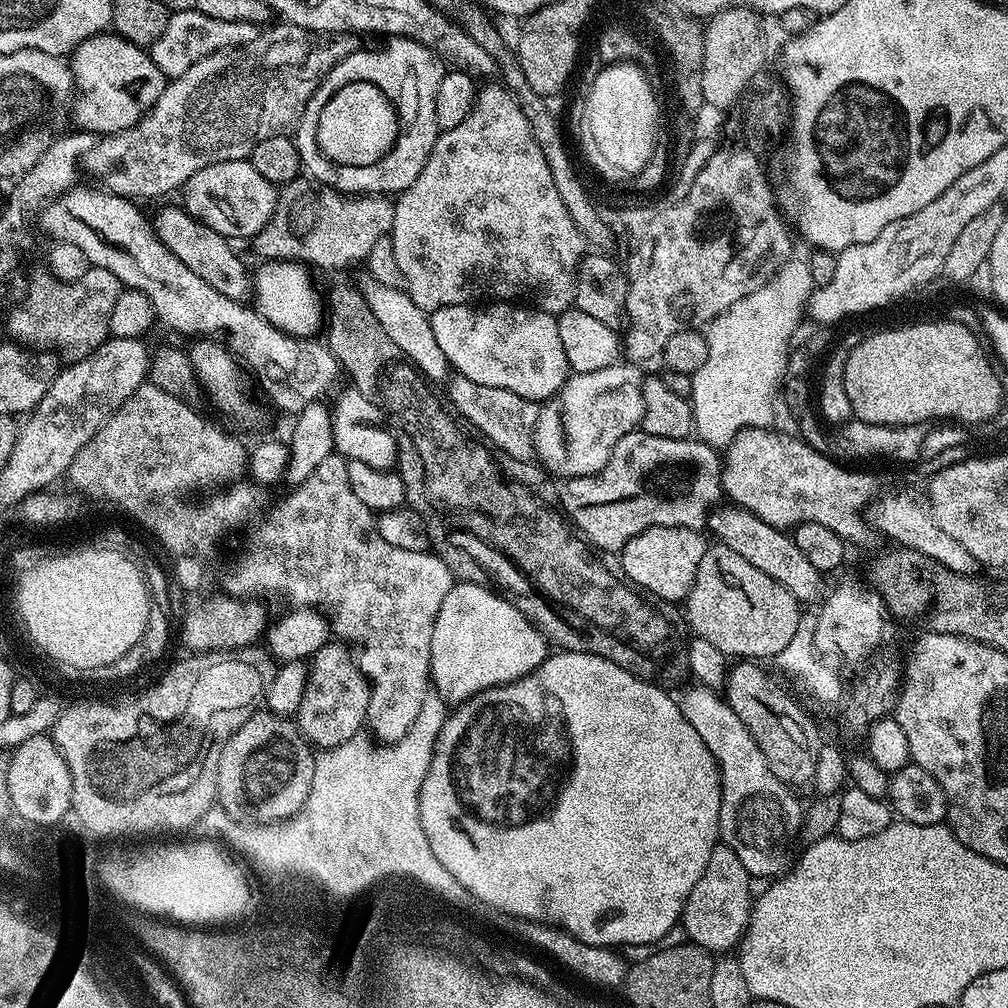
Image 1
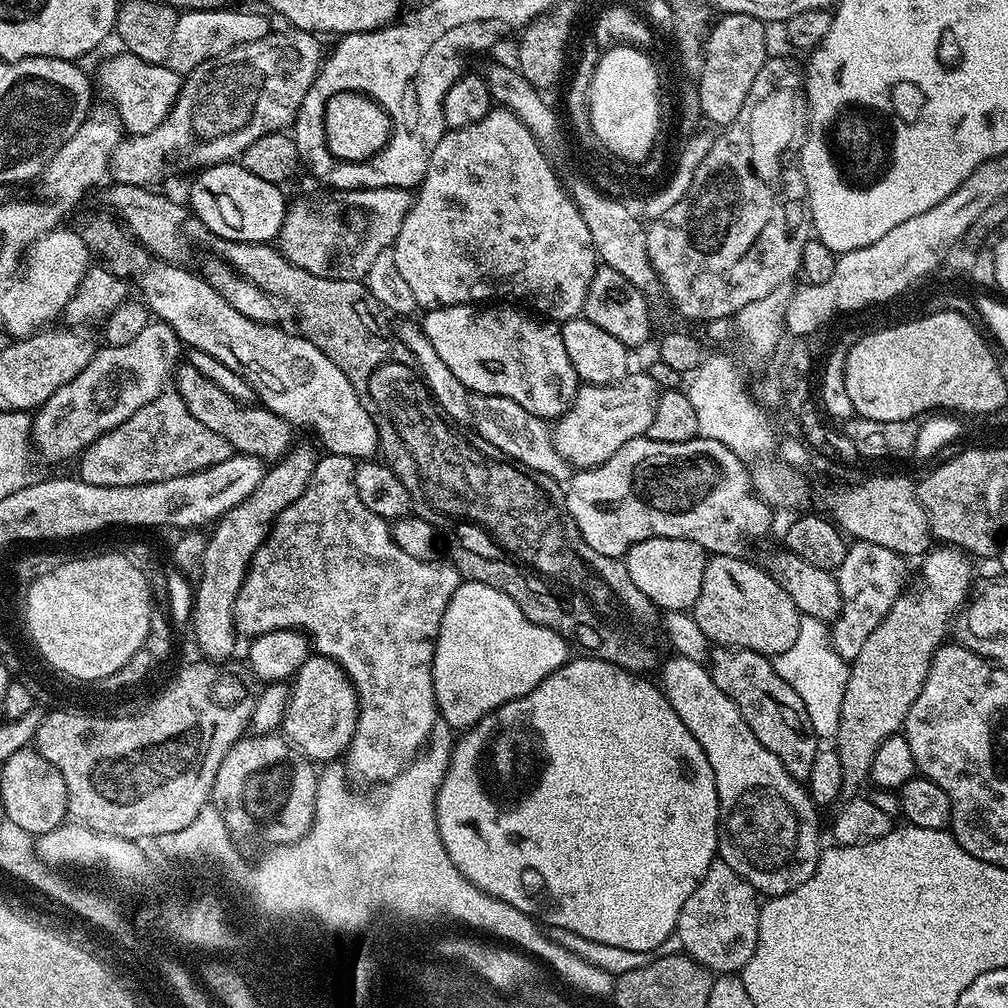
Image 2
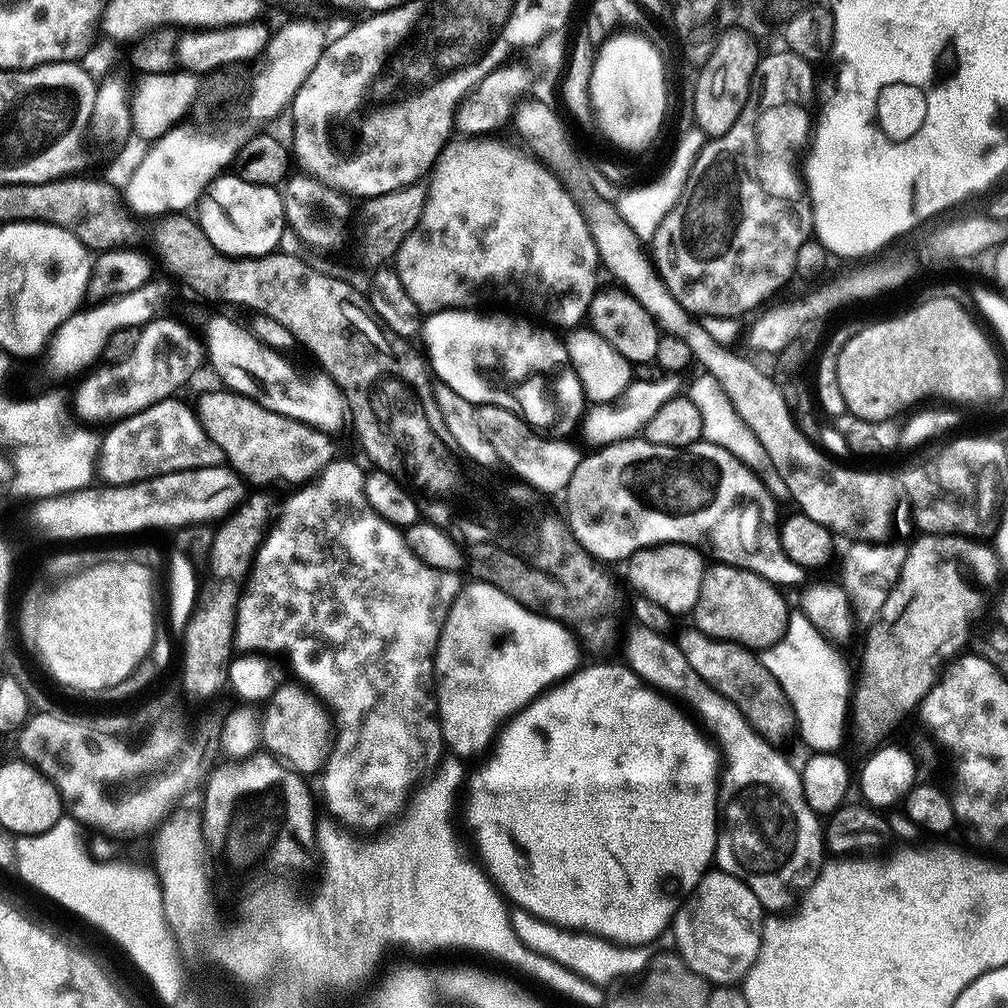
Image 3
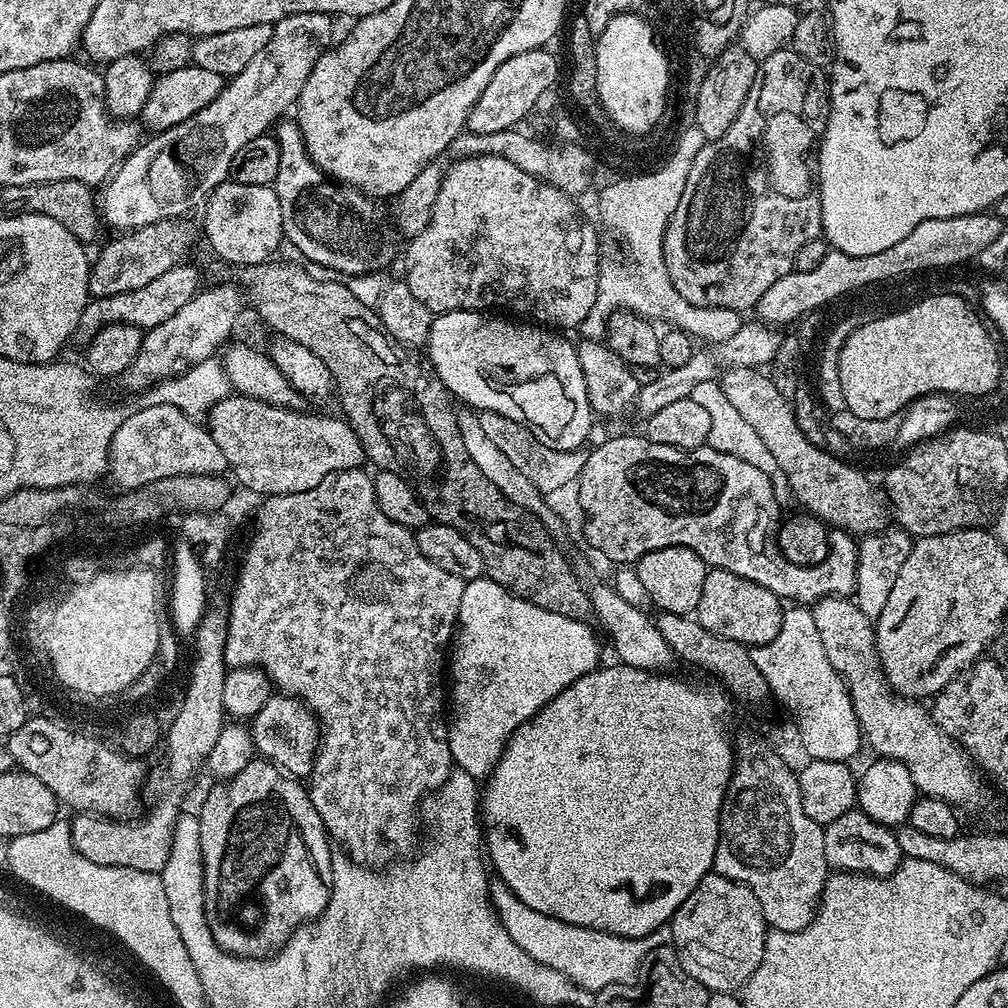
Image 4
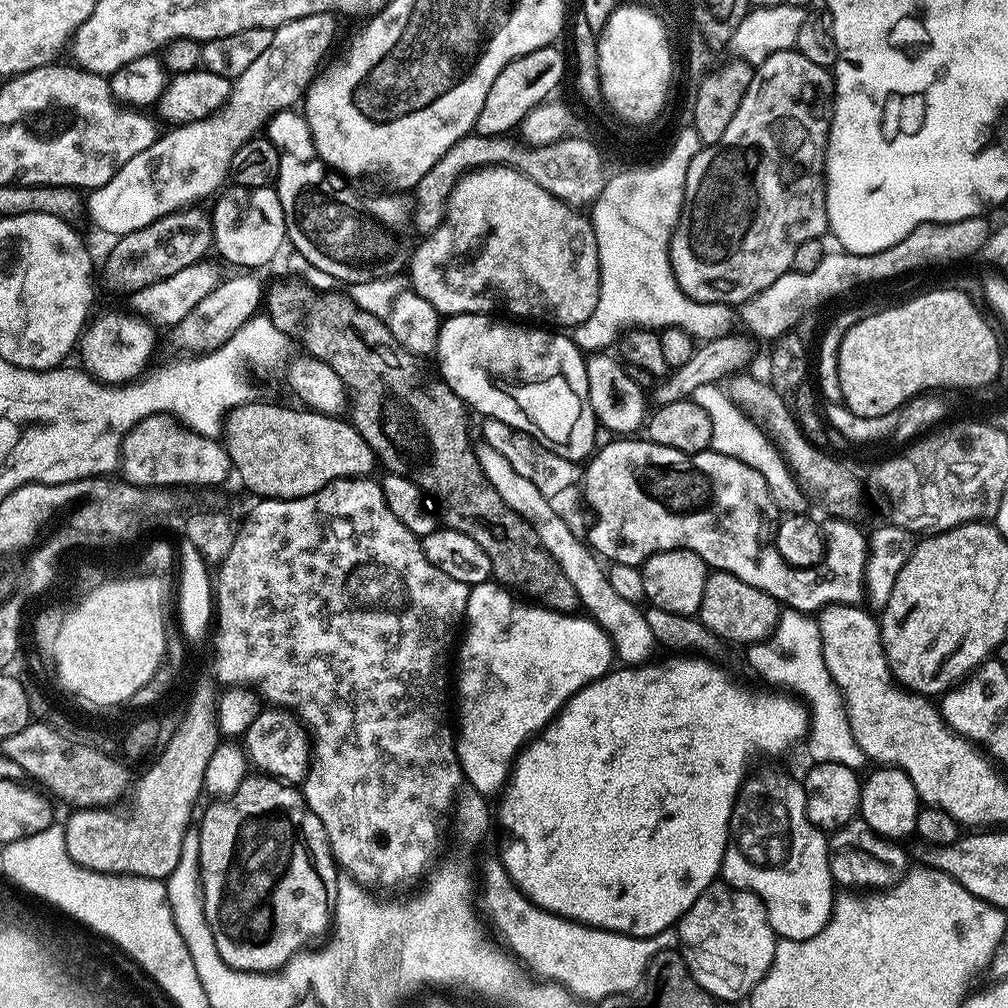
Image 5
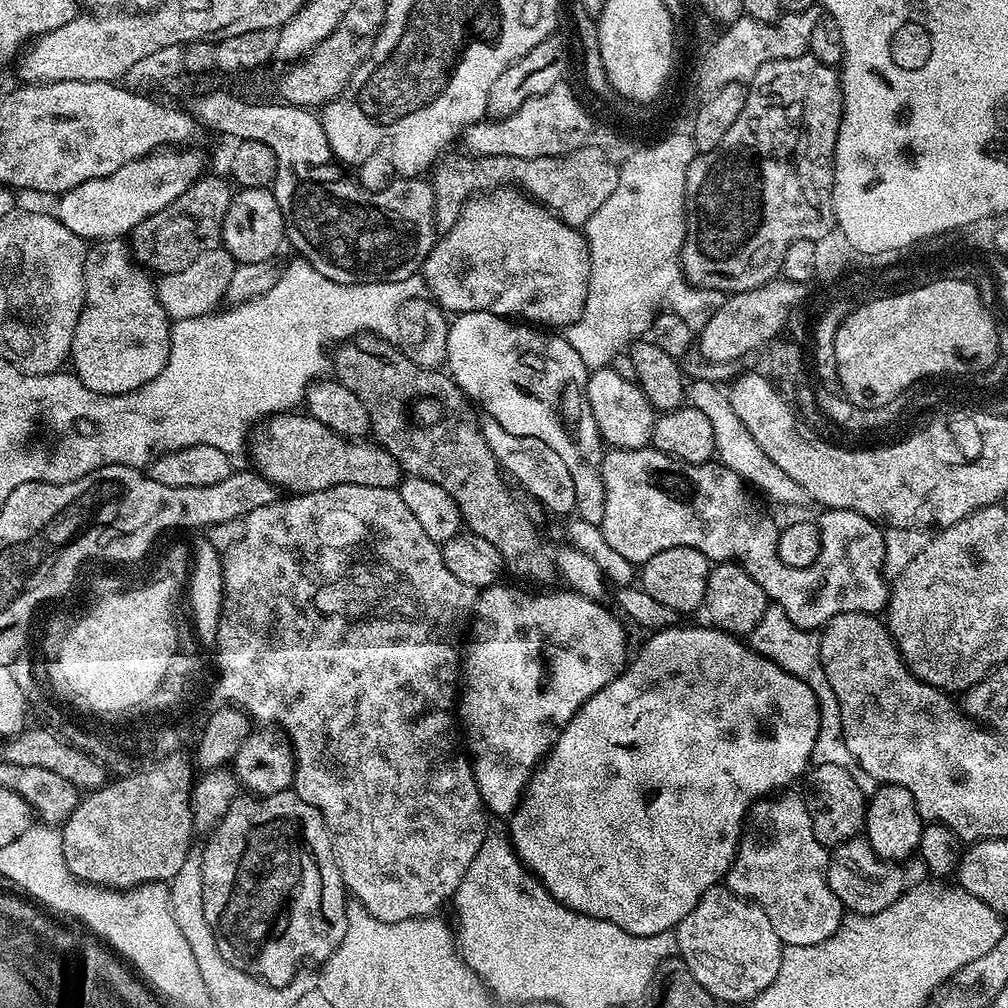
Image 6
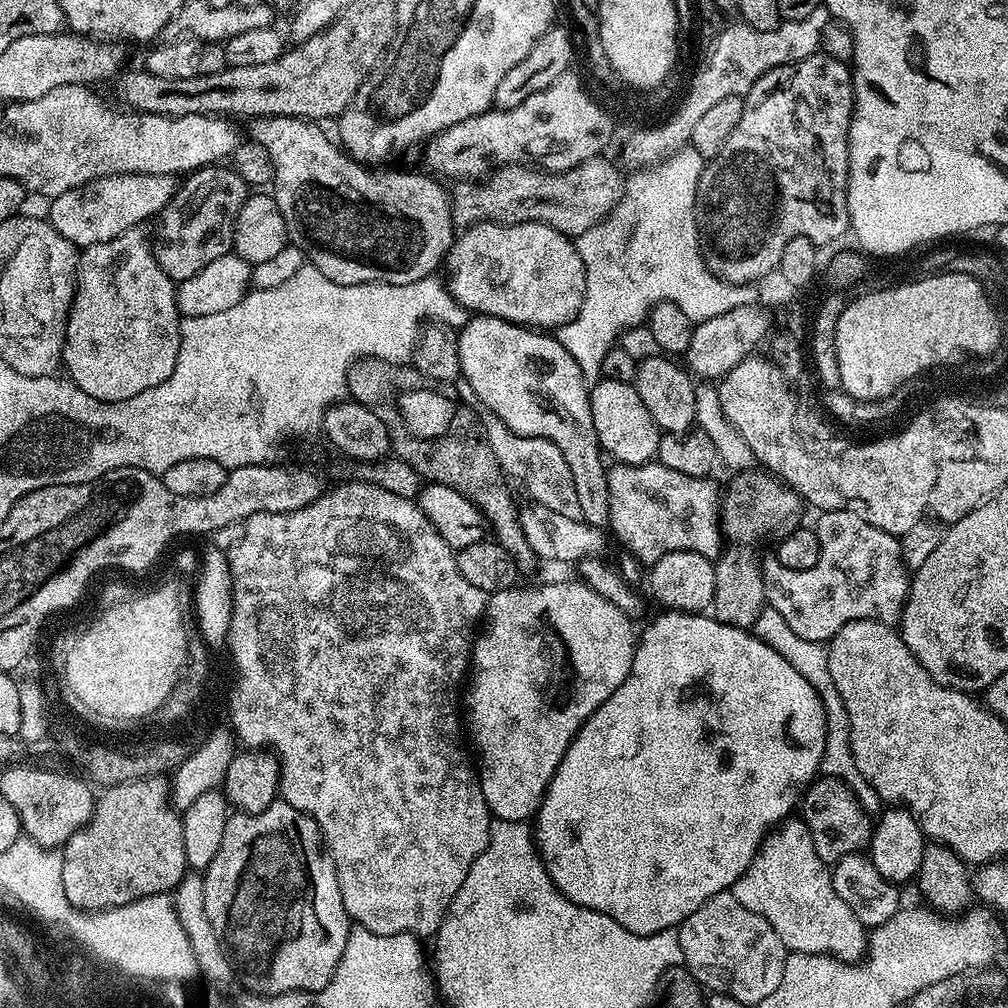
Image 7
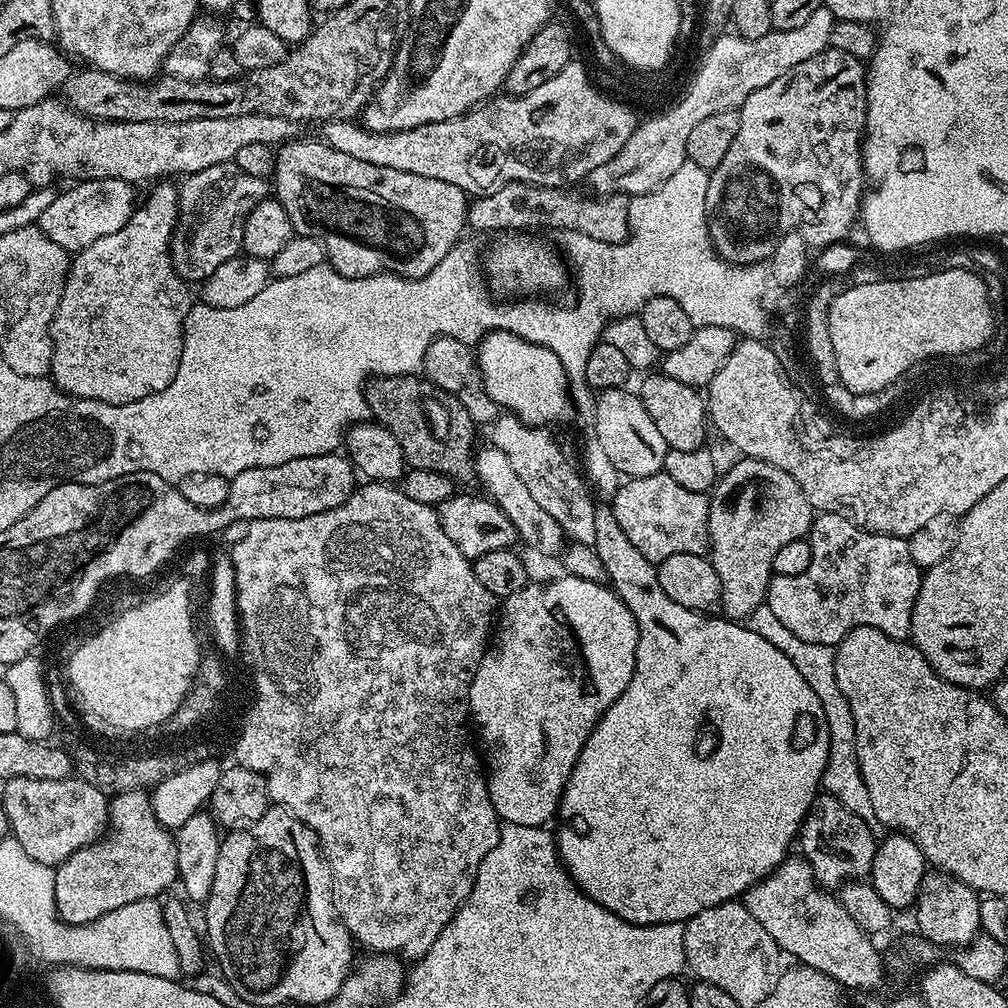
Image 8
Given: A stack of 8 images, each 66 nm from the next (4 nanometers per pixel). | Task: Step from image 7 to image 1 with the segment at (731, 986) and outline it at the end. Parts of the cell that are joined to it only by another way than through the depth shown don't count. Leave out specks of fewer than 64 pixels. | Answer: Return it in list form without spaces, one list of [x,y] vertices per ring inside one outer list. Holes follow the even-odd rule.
[[[717,843],[710,854],[710,862],[706,862],[706,870],[702,870],[702,878],[698,878],[694,890],[690,890],[690,898],[686,898],[682,917],[682,929],[688,935],[685,937],[710,953],[731,953],[743,941],[748,919],[752,916],[752,884],[754,878],[746,866],[742,866],[738,854],[734,854],[730,846]]]

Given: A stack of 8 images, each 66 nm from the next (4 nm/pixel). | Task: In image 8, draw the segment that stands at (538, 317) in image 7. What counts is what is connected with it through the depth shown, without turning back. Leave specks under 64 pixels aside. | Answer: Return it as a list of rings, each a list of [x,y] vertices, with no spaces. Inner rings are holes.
[[[512,234],[497,239],[500,241],[489,250],[488,257],[483,257],[482,276],[489,293],[498,298],[536,298],[563,286],[566,264],[561,253],[532,236],[535,235]]]

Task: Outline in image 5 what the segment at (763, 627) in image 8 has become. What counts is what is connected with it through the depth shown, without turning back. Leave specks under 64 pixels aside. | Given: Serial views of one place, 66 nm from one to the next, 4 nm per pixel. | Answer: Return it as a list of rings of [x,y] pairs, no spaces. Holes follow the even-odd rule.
[[[784,608],[776,620],[776,629],[769,634],[768,639],[747,645],[746,652],[748,664],[754,671],[774,683],[771,685],[797,694],[806,705],[810,713],[806,737],[809,761],[818,764],[834,762],[857,770],[863,769],[866,757],[858,742],[854,742],[848,708],[834,678],[830,678],[830,670],[826,670],[819,623],[807,612]]]

